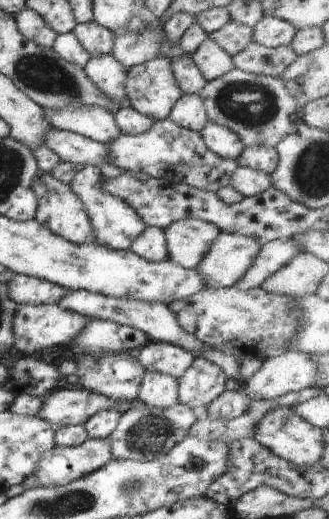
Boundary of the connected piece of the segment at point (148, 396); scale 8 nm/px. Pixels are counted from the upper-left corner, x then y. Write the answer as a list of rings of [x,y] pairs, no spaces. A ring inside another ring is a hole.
[[[144,372],[137,393],[138,401],[148,407],[169,408],[177,401],[177,379],[159,374]]]

